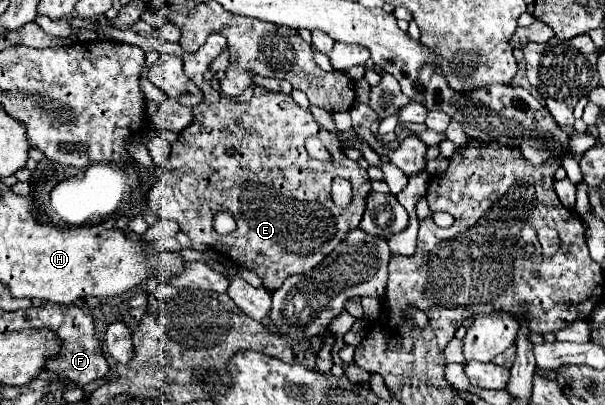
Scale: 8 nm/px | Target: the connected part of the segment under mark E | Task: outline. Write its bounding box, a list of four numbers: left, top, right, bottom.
[69,17,371,291]

